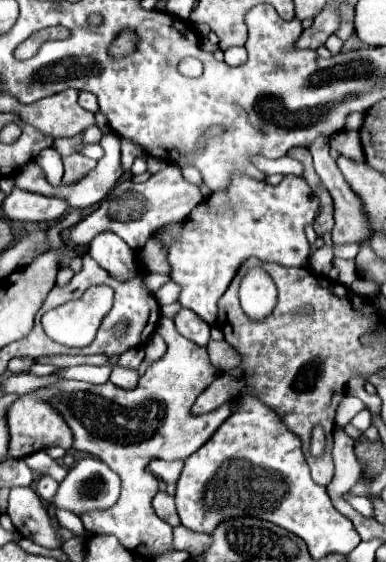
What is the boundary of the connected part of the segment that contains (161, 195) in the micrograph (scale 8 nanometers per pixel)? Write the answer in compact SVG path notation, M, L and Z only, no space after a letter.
M170 164L164 170L152 174L150 180L146 180L142 184L136 184L130 180L116 184L116 188L108 194L106 200L102 200L98 204L98 208L92 214L70 230L70 242L88 244L88 242L92 242L92 238L96 234L100 234L104 230L112 230L132 250L140 250L148 242L148 238L156 234L156 230L160 230L168 222L178 222L178 220L188 218L188 214L202 200L204 200L204 196L200 192L200 188L186 182L182 178L180 170L174 164Z

